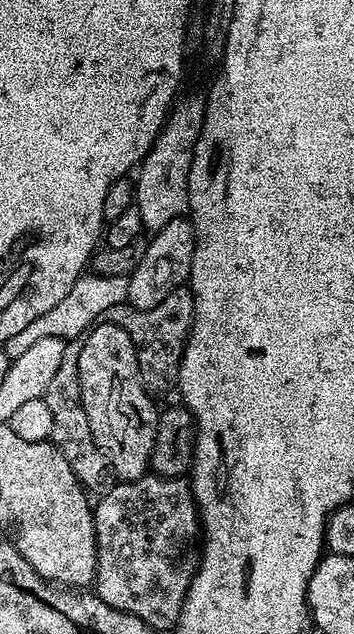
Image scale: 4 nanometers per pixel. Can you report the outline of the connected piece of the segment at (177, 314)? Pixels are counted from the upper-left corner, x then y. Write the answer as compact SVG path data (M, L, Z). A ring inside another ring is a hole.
M181 288L166 296L162 304L158 304L149 310L137 310L131 303L125 302L116 306L110 306L102 312L99 321L110 322L120 326L130 336L132 343L136 345L136 355L140 365L140 383L144 385L144 391L152 395L153 399L160 400L163 394L168 394L177 389L176 381L180 371L180 361L184 355L184 346L188 342L188 333L194 320L194 300L192 291L188 288Z

